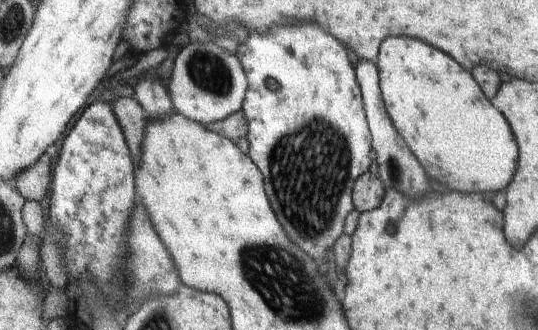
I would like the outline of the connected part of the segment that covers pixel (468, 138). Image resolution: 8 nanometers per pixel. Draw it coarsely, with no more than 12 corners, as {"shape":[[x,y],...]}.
{"shape":[[387,37],[381,101],[427,178],[493,195],[517,145],[445,53]]}

